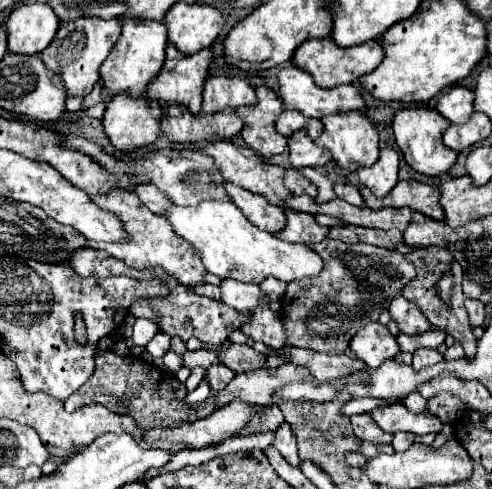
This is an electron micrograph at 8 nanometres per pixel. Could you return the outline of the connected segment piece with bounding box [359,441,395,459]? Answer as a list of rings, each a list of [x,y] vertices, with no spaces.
[[[363,441],[363,443],[361,443],[361,449],[359,449],[359,453],[361,453],[361,455],[365,455],[367,459],[371,459],[371,457],[375,457],[375,455],[381,455],[381,453],[393,455],[395,451],[393,451],[393,447],[391,447],[391,445],[375,445],[375,443],[367,443],[367,441]]]

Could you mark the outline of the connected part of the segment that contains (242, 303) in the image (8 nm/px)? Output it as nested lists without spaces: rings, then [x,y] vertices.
[[[225,279],[221,285],[221,301],[229,307],[235,307],[237,311],[253,311],[259,303],[267,303],[269,297],[261,291],[259,285],[241,283],[235,279]]]

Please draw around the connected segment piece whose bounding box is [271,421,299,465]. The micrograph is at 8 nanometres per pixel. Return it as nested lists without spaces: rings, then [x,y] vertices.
[[[281,423],[275,431],[275,439],[271,443],[275,449],[279,449],[279,453],[291,463],[291,465],[299,465],[299,457],[297,457],[297,443],[295,443],[295,435],[289,427],[289,423]]]

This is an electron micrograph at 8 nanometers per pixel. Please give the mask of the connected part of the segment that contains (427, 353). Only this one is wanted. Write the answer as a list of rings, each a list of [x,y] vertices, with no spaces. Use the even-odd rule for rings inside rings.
[[[417,349],[413,353],[413,369],[415,371],[421,371],[423,367],[429,367],[429,365],[435,365],[443,361],[443,355],[437,351],[437,349]]]

